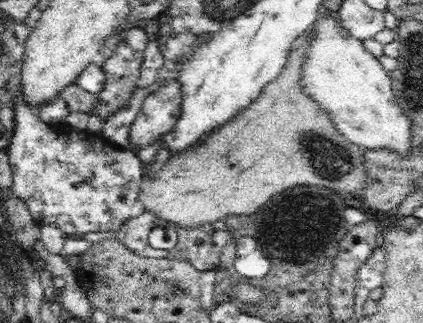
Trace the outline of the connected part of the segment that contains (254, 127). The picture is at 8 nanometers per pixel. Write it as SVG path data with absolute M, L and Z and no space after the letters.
M310 30L295 39L283 71L263 88L259 97L245 111L235 115L235 119L219 125L205 141L191 145L189 151L171 157L155 175L145 175L148 173L148 165L145 165L143 185L138 196L145 210L162 218L164 223L199 227L224 220L229 215L251 215L275 193L295 185L325 185L331 189L347 190L352 195L365 187L367 172L364 151L347 142L335 128L327 111L303 91L300 73L309 42Z

